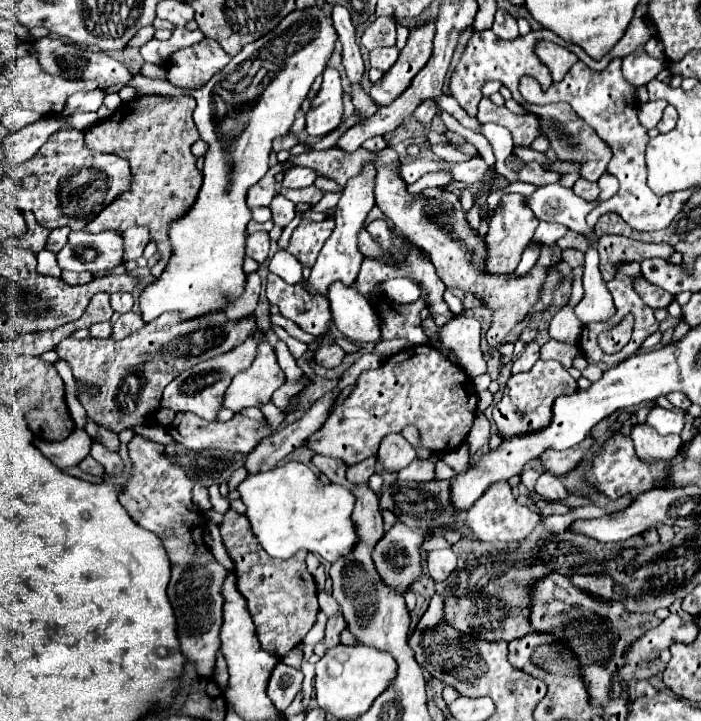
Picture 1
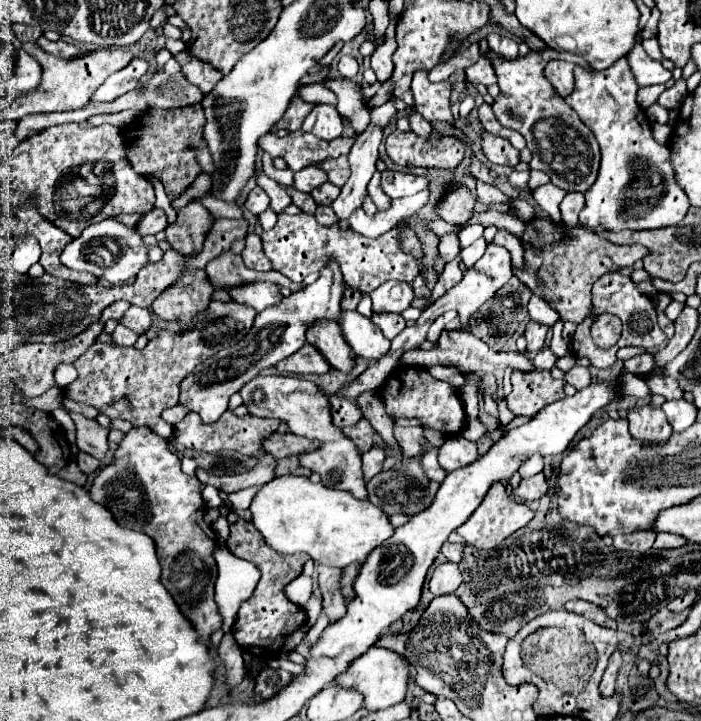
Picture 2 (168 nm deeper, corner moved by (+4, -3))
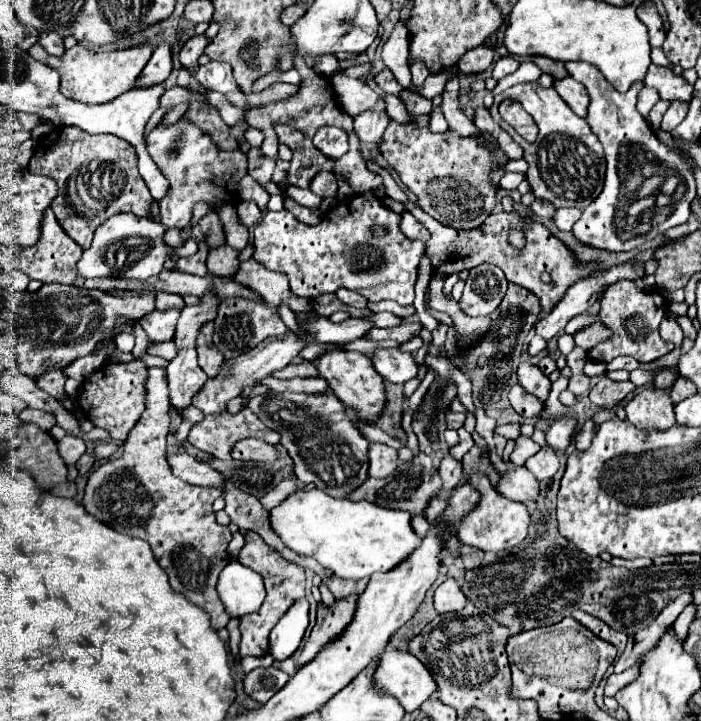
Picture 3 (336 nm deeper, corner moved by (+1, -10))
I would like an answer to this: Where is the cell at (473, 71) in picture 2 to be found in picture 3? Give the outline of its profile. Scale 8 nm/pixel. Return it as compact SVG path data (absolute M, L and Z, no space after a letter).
M481 45L481 47L475 47L473 51L469 51L457 63L457 67L461 73L485 73L493 65L493 57L495 57L495 49Z

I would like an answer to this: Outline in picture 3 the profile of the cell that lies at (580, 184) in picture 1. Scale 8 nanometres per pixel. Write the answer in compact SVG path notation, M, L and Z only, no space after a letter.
M557 209L555 215L551 217L551 221L557 225L557 229L561 231L571 231L571 227L575 225L575 221L581 217L579 209Z

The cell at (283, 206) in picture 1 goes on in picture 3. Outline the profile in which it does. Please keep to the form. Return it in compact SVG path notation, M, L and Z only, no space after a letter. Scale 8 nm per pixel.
M249 147L247 157L249 157L249 175L265 187L271 181L271 173L275 169L275 159L265 157L259 147Z

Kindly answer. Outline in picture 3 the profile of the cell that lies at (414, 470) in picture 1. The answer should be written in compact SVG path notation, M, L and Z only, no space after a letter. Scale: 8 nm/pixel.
M445 455L443 461L441 461L441 467L439 467L439 475L441 475L441 479L443 479L441 491L447 495L447 493L451 493L451 491L457 487L457 483L461 481L461 477L463 477L463 463L457 461L457 459L451 457L451 455Z

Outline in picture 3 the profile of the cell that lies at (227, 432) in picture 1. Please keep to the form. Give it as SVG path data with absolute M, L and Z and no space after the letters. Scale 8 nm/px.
M241 409L239 413L221 413L207 415L201 423L197 423L189 433L189 443L205 453L211 453L217 459L229 459L231 447L245 437L261 439L269 445L279 443L279 435L269 429L251 409Z

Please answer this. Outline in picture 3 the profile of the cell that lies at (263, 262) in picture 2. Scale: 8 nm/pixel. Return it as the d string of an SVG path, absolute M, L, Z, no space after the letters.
M249 259L247 263L239 265L239 269L235 273L235 281L241 283L243 287L255 291L259 295L259 299L269 307L287 305L293 313L311 309L309 299L299 299L299 295L295 295L289 289L285 275L277 275L275 271L267 271L265 267L259 267L259 263L255 263L255 259Z

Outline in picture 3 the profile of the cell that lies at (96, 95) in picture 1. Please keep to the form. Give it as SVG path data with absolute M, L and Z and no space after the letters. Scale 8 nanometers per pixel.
M161 41L153 53L153 57L149 59L147 67L143 69L143 75L139 77L139 83L135 83L135 87L151 87L157 83L163 83L169 73L173 71L173 59L171 59L171 43L169 41Z

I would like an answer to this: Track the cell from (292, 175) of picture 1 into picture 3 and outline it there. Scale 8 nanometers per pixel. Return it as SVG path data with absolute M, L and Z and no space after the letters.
M321 171L311 181L309 189L319 197L337 197L337 177L331 171Z

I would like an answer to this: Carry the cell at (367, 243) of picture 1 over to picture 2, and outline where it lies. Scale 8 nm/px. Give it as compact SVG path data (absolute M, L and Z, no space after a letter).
M280 214L276 226L270 232L262 234L262 244L268 260L272 262L272 268L298 284L308 274L318 272L326 264L328 256L336 256L340 260L340 270L344 272L346 284L350 288L360 288L364 294L370 294L374 288L388 280L412 282L420 272L416 260L398 248L396 230L390 230L378 238L366 238L352 230L344 232L338 228L338 224L320 226L312 214Z

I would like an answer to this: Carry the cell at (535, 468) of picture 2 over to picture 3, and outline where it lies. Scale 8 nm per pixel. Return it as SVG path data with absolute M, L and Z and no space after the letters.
M535 430L531 436L533 441L541 445L541 451L537 455L533 455L531 459L527 459L525 467L541 481L541 479L551 479L557 469L559 469L559 457L557 453L550 449L545 439L545 433L541 430Z

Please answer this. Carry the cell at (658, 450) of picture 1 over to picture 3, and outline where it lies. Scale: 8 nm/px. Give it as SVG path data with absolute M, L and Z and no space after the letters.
M647 387L639 391L627 405L627 419L637 427L669 429L675 423L675 405L665 389Z

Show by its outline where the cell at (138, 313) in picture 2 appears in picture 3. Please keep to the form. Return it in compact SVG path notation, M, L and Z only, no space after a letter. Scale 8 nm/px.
M169 309L169 311L151 311L143 319L139 319L139 325L143 331L155 339L155 341L171 341L175 335L175 325L179 319L179 309Z

